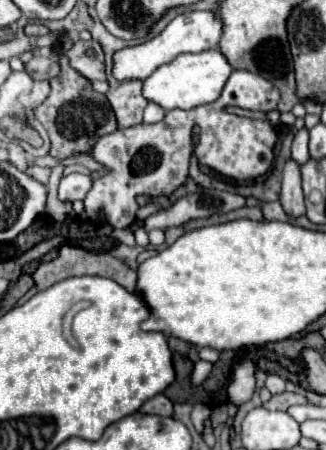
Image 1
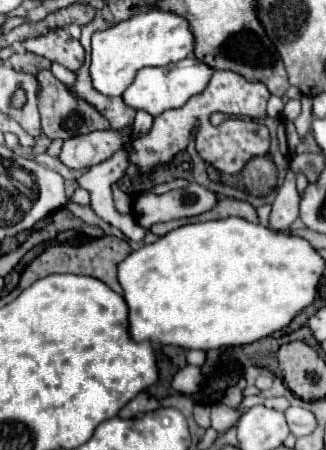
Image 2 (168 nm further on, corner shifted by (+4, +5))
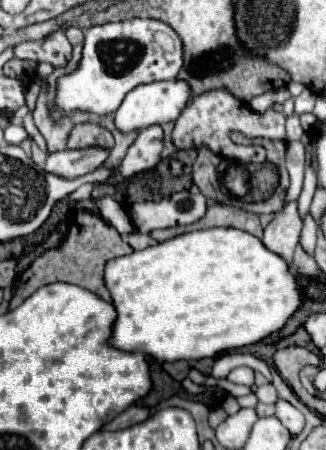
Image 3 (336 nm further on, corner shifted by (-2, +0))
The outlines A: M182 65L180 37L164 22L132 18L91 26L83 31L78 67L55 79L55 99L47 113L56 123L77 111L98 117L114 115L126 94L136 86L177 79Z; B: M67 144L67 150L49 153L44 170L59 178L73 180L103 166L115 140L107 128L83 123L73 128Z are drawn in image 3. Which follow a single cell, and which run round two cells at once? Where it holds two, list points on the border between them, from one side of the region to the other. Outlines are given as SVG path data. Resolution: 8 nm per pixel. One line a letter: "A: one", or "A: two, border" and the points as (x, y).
A: one
B: two, border (68, 149), (83, 149), (96, 146), (109, 150)

